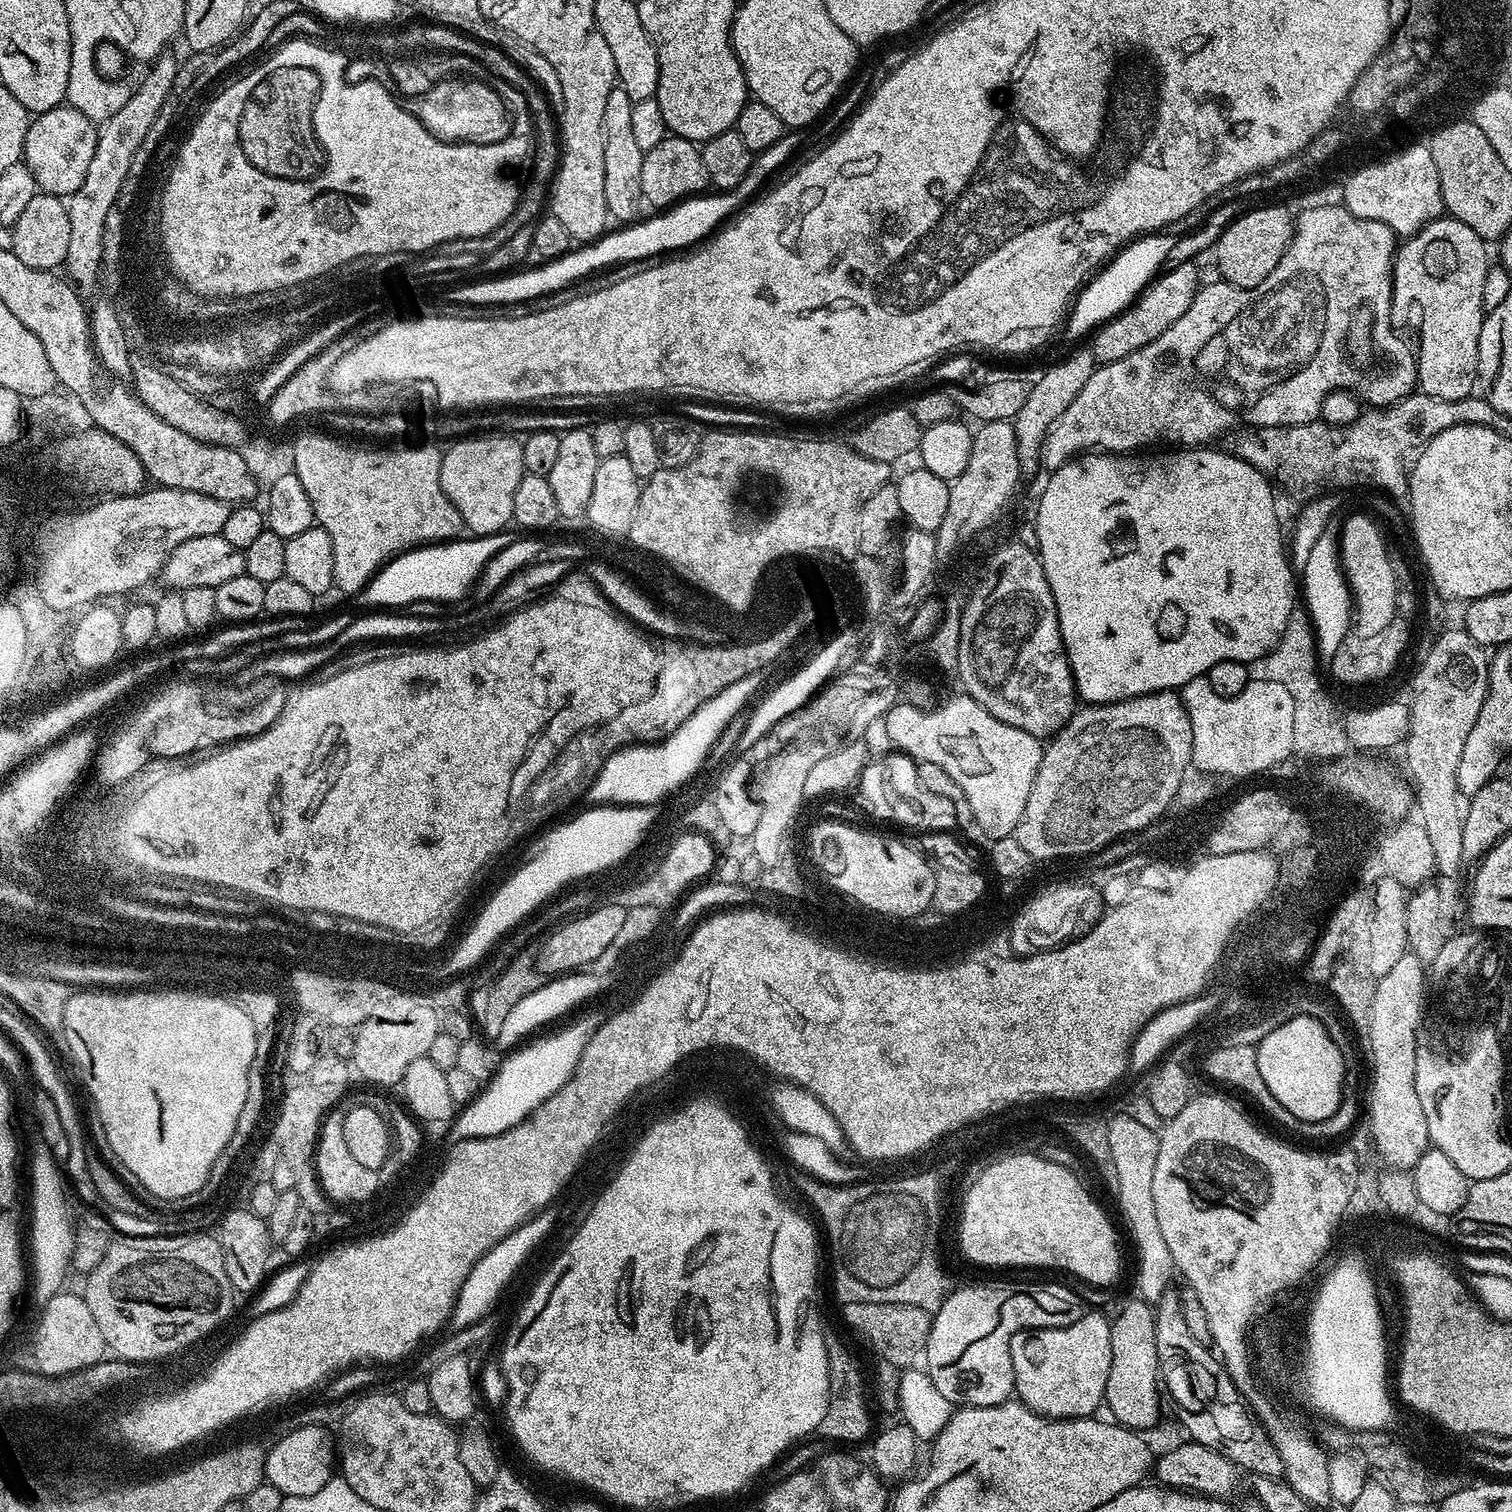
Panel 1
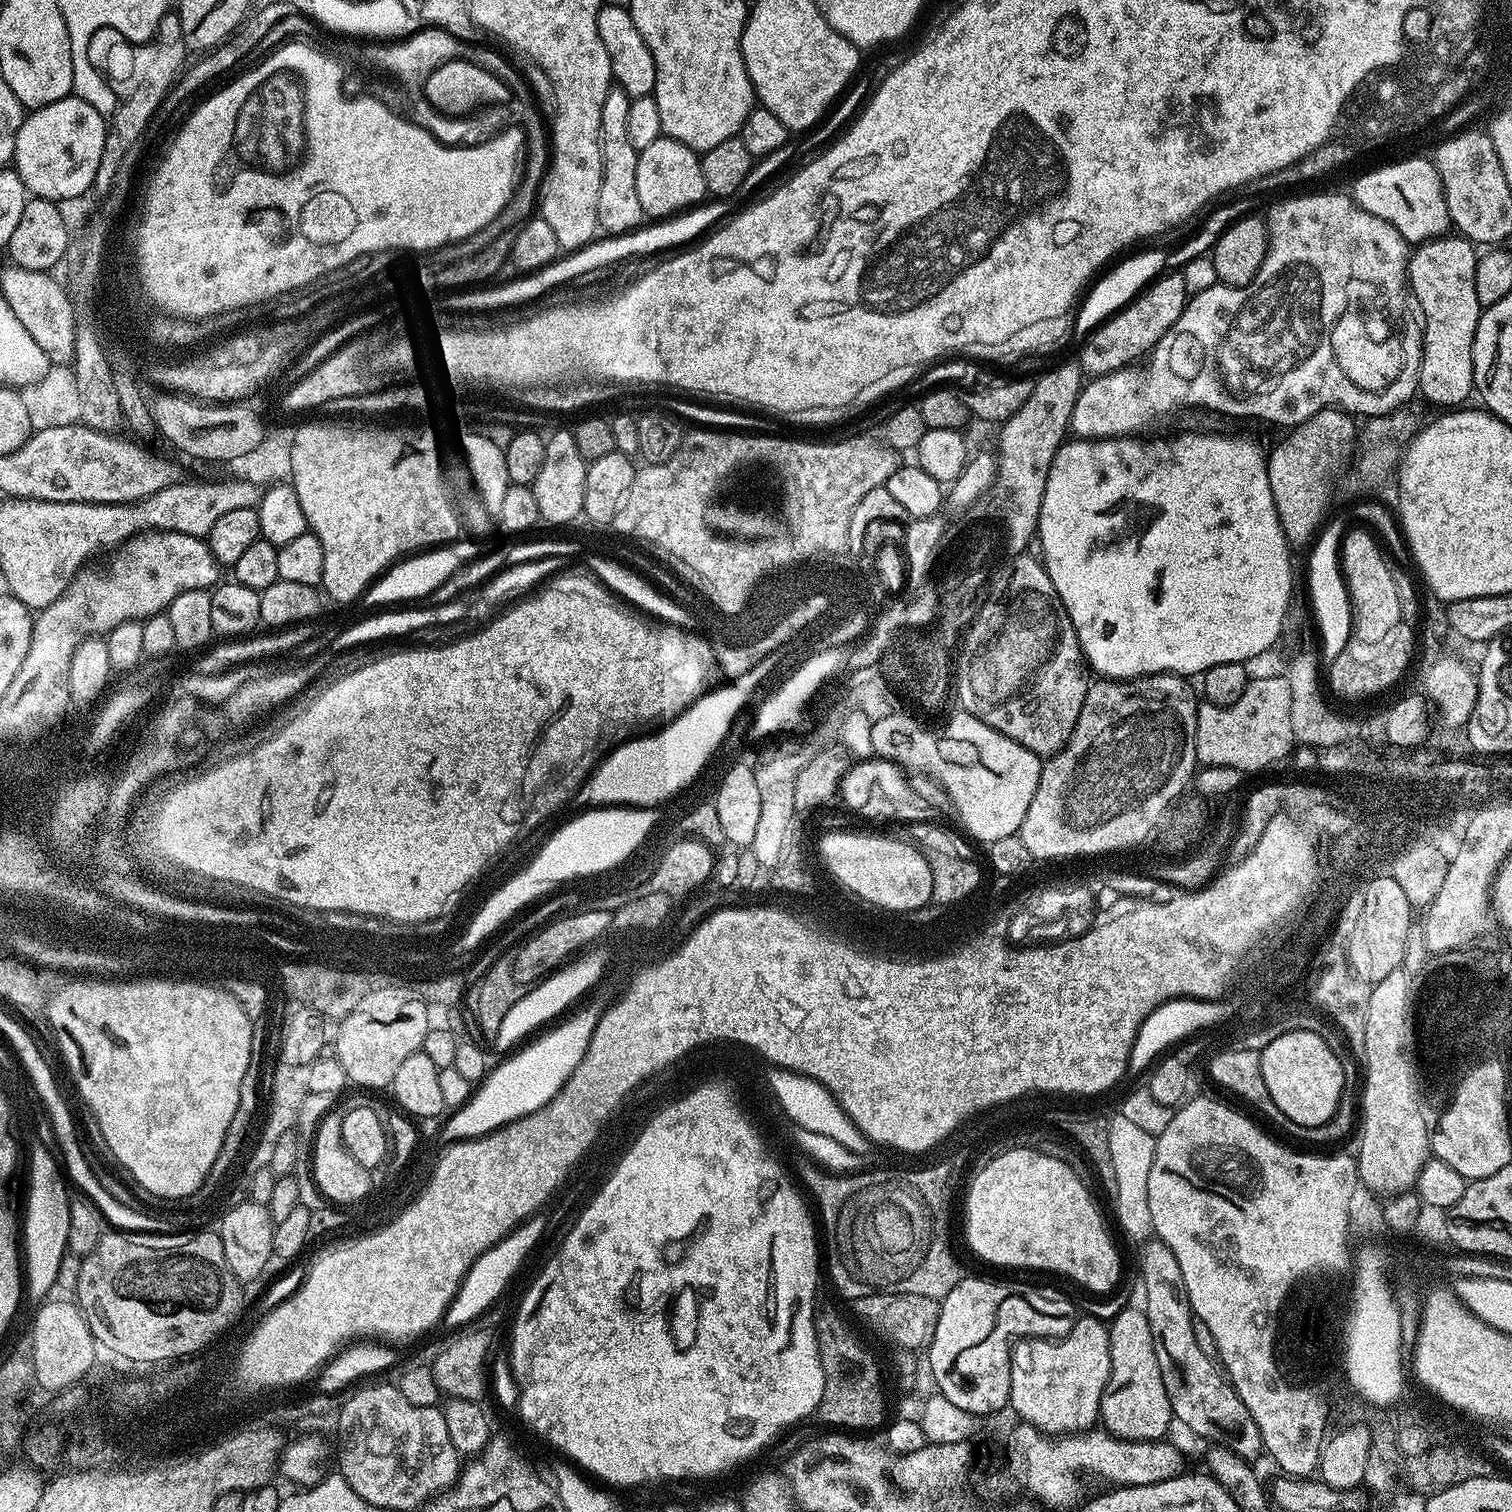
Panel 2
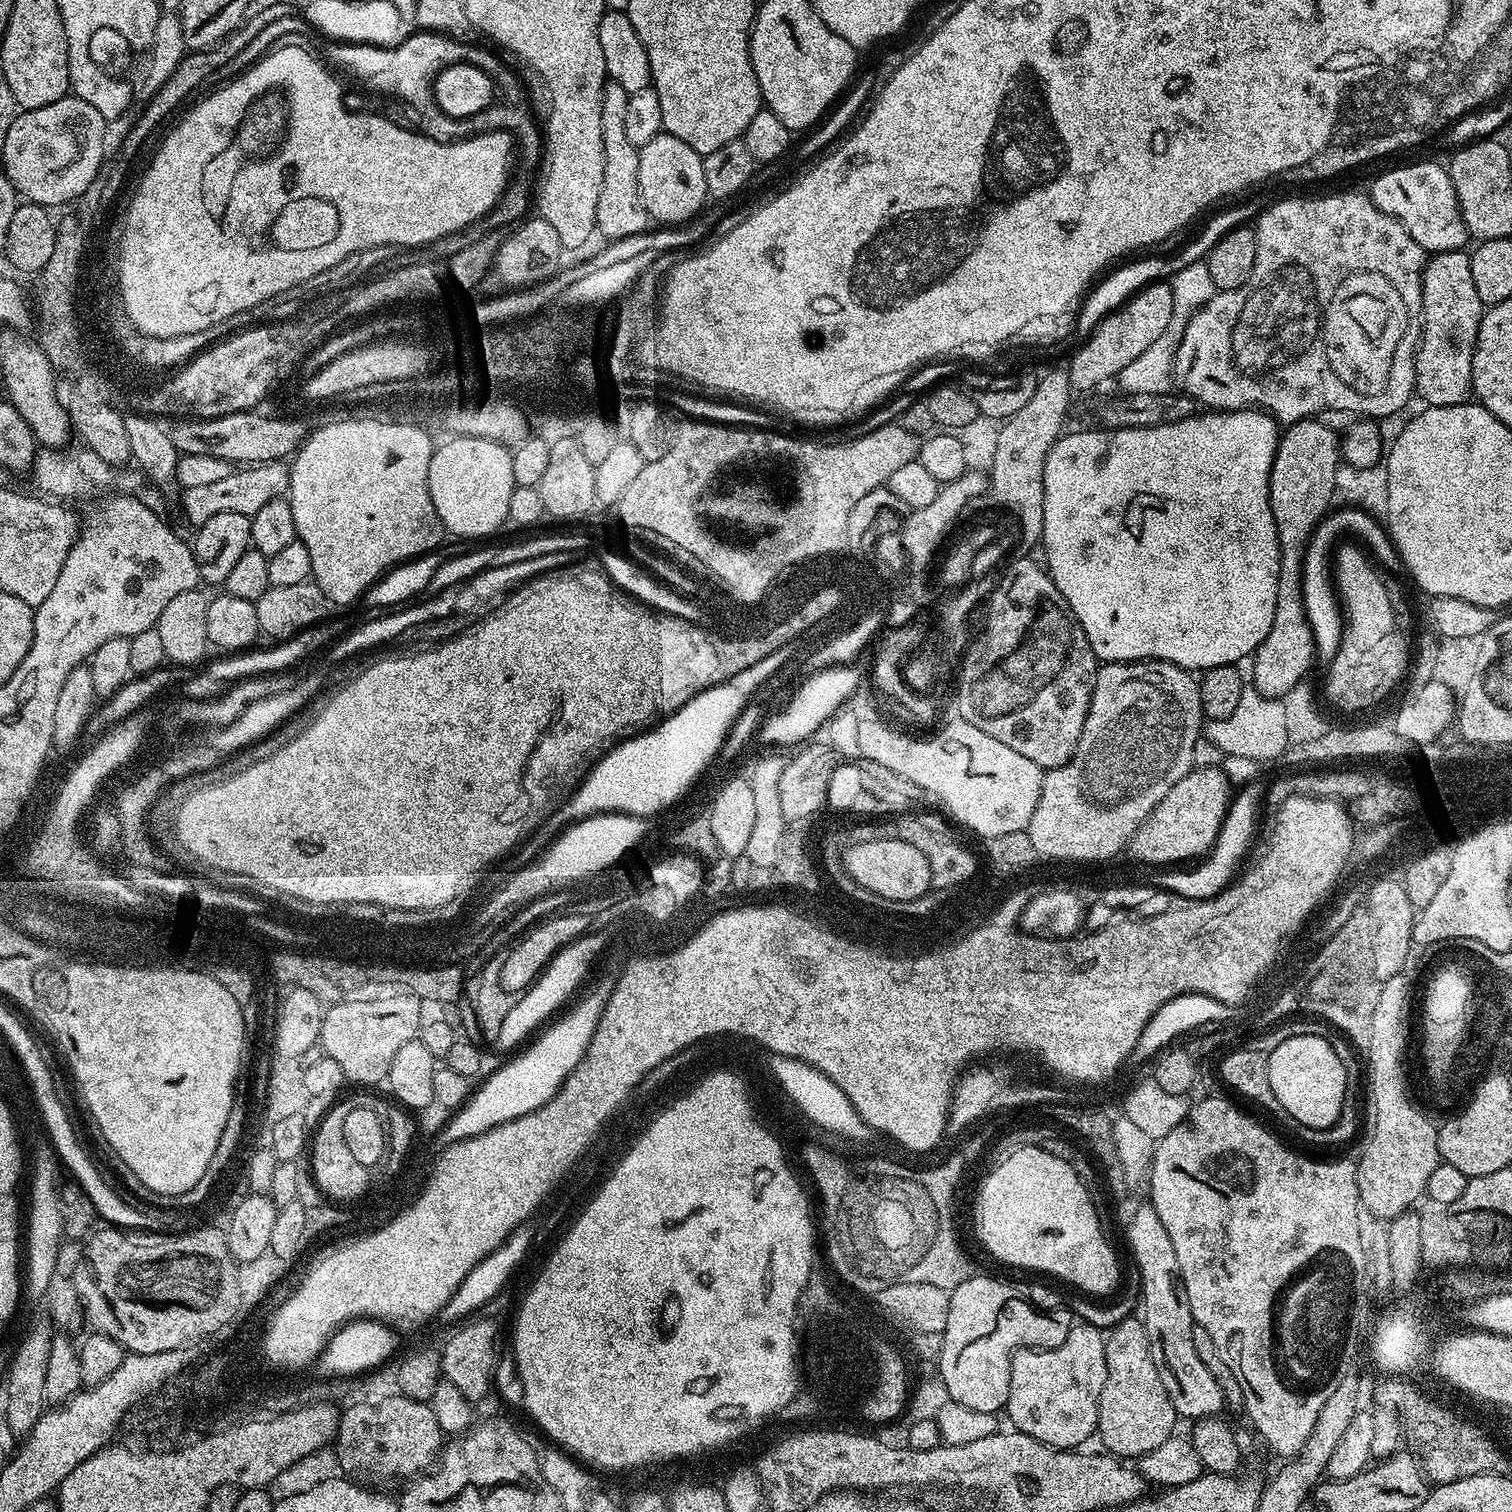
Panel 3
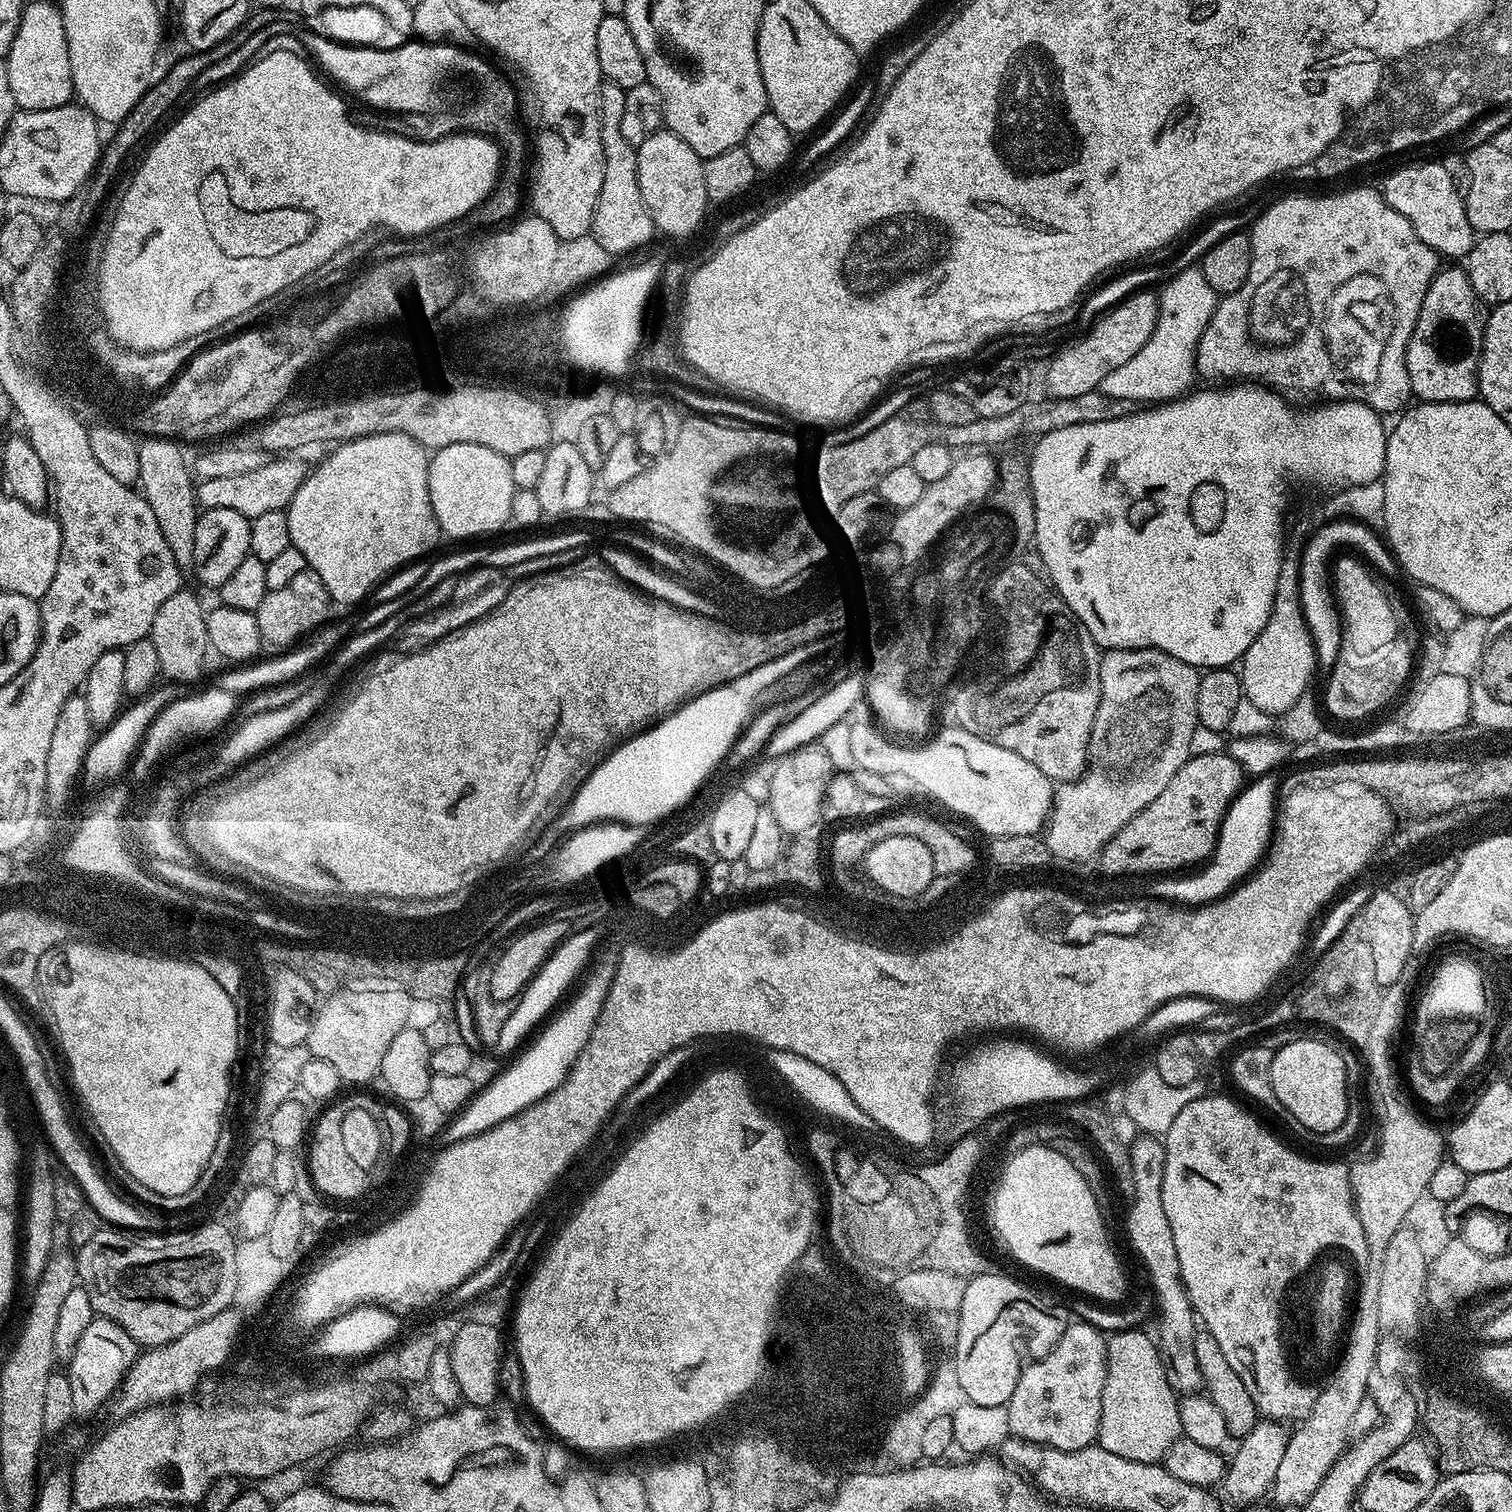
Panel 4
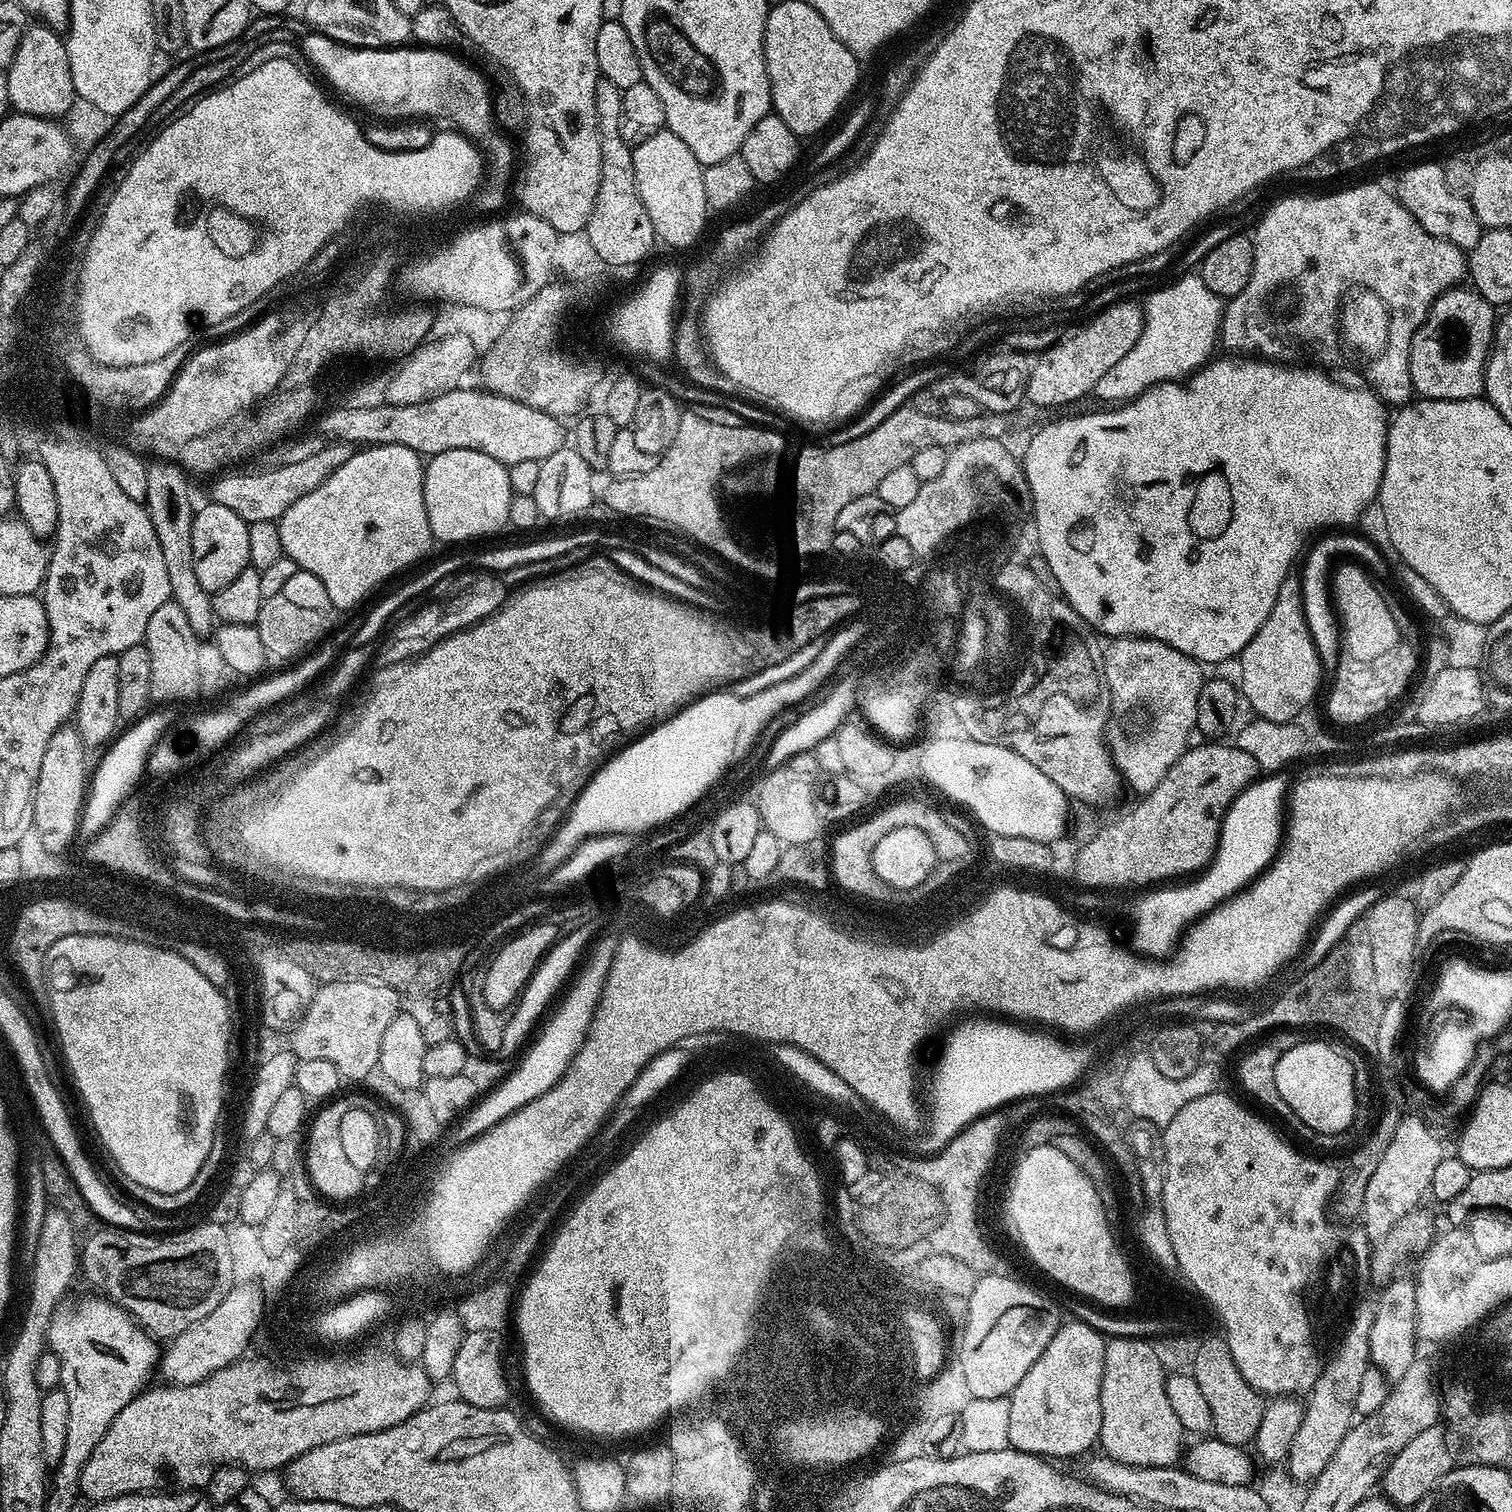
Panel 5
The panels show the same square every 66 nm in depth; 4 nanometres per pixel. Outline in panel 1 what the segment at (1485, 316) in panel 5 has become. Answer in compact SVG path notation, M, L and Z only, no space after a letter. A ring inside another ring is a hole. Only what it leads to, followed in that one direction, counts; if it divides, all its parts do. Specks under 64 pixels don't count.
M1441 218L1432 220L1428 225L1414 236L1409 236L1397 247L1396 255L1392 261L1392 314L1393 317L1400 318L1408 312L1408 307L1412 303L1416 303L1416 308L1420 311L1420 352L1415 353L1416 357L1416 378L1418 388L1421 393L1432 395L1438 399L1466 399L1467 396L1473 395L1475 384L1478 384L1476 371L1478 370L1478 338L1482 334L1482 326L1484 325L1485 310L1482 302L1482 285L1486 282L1486 274L1490 267L1488 261L1488 252L1486 242L1478 235L1474 234L1474 230L1470 230L1470 226L1466 226L1462 222L1451 218Z

